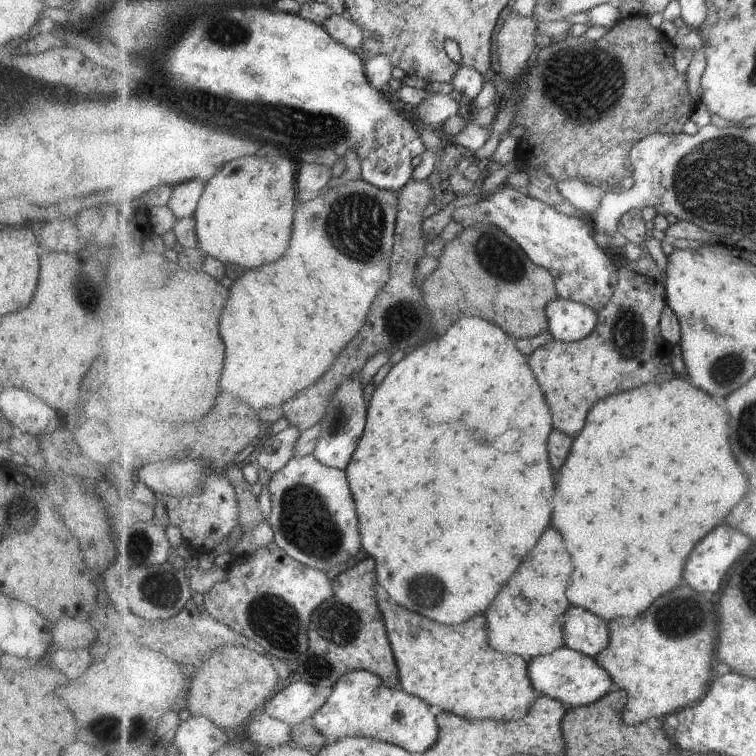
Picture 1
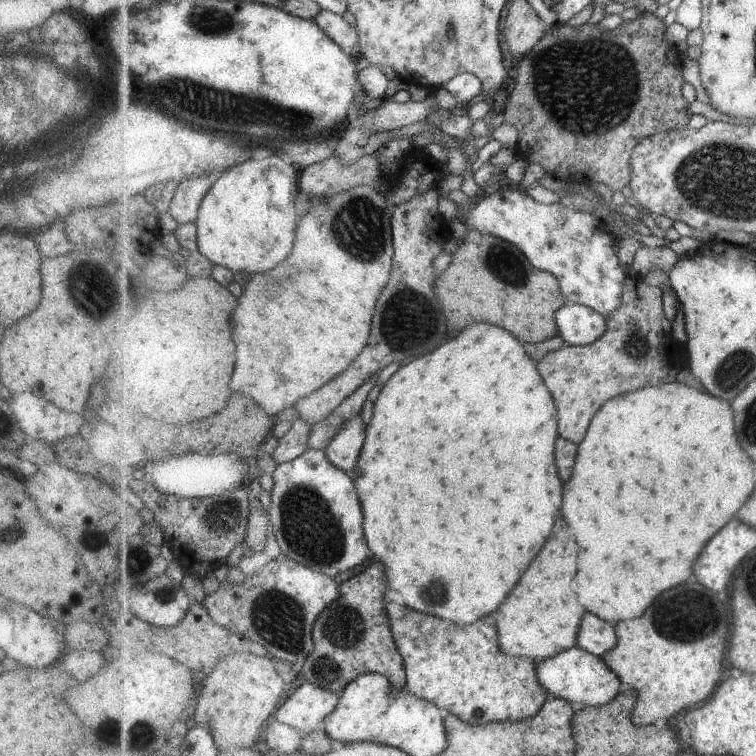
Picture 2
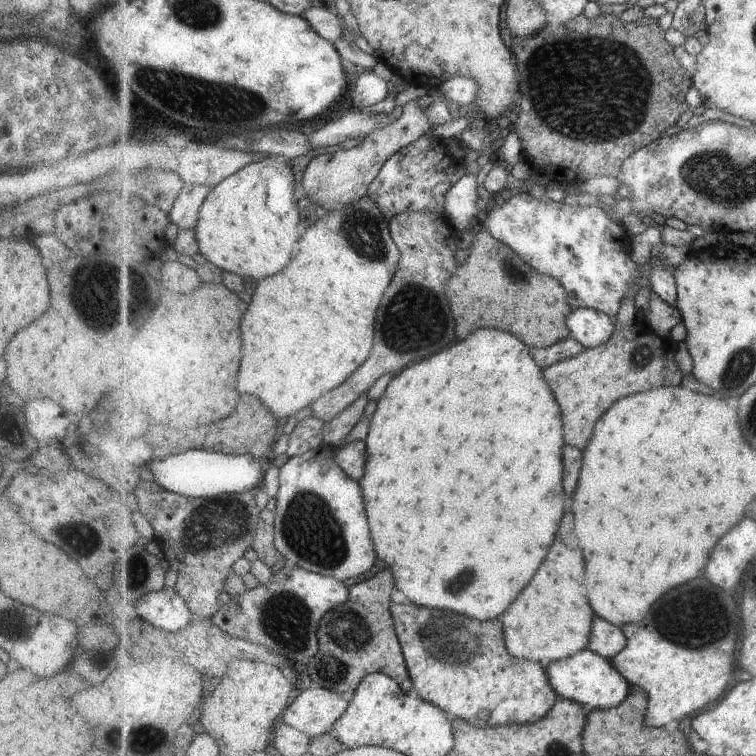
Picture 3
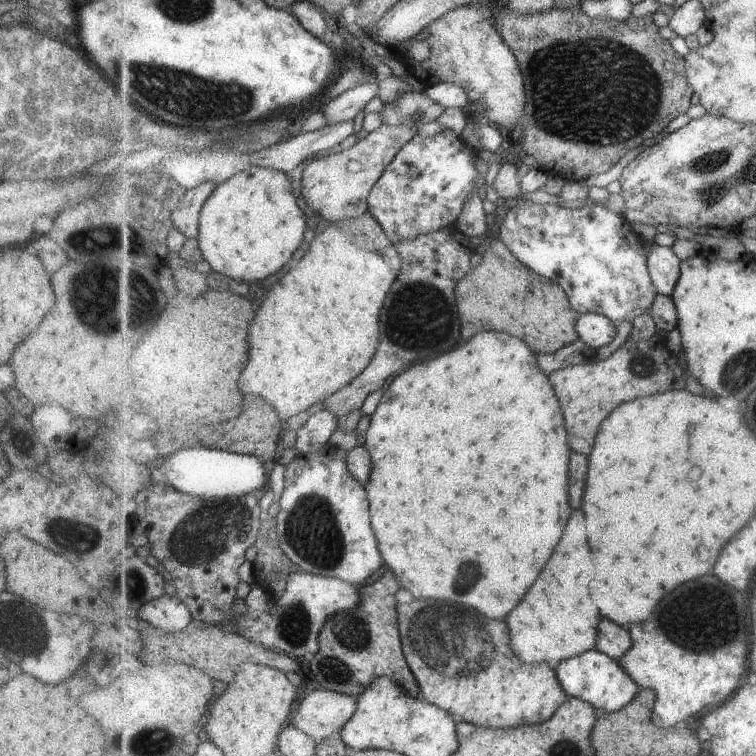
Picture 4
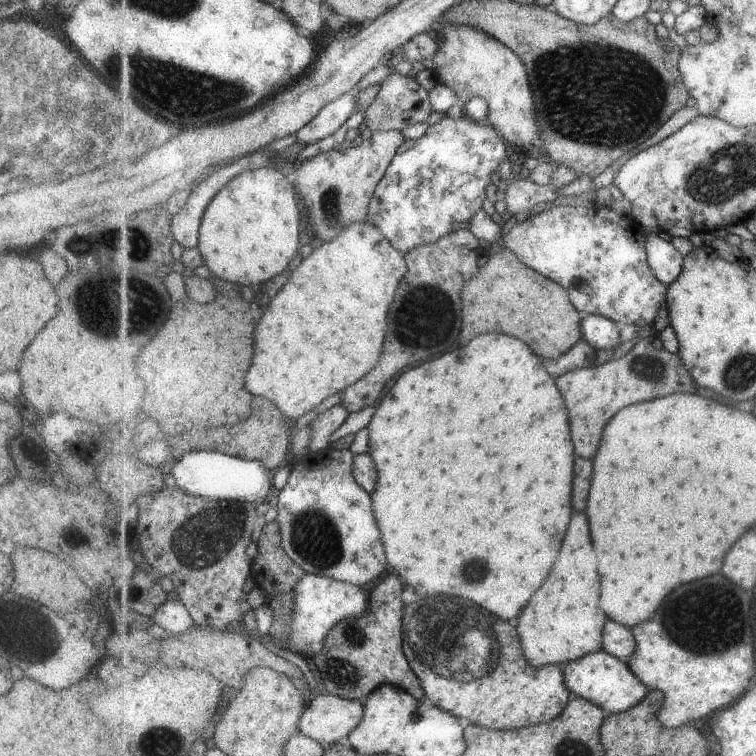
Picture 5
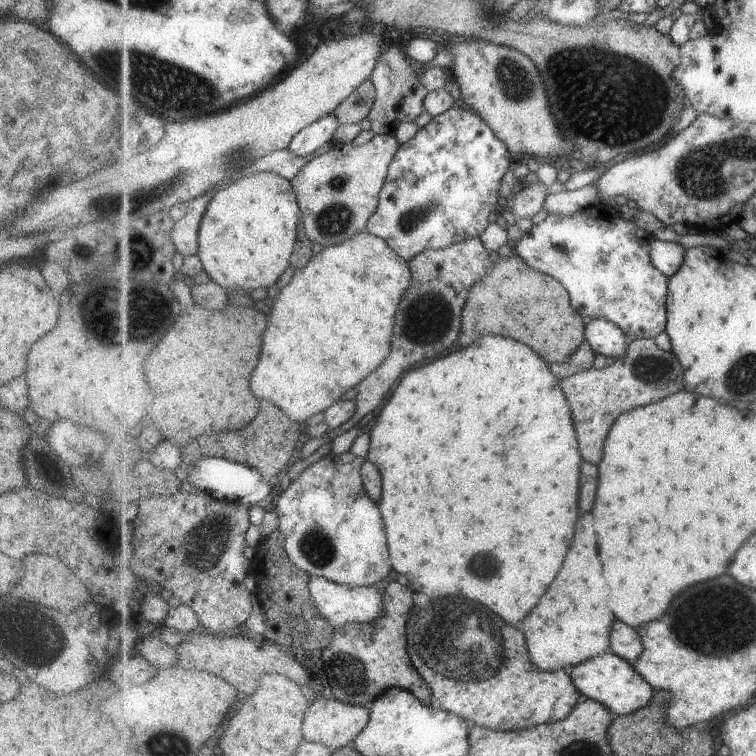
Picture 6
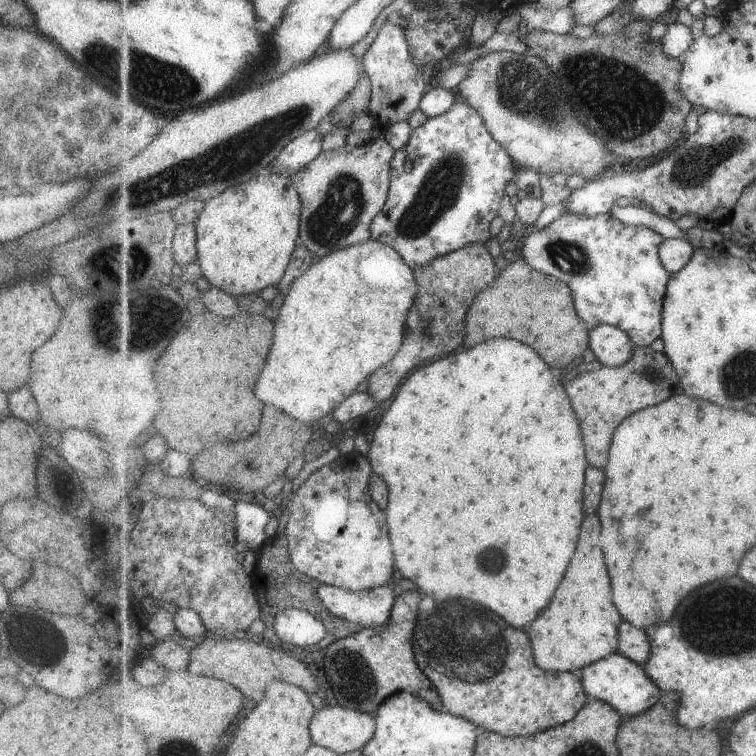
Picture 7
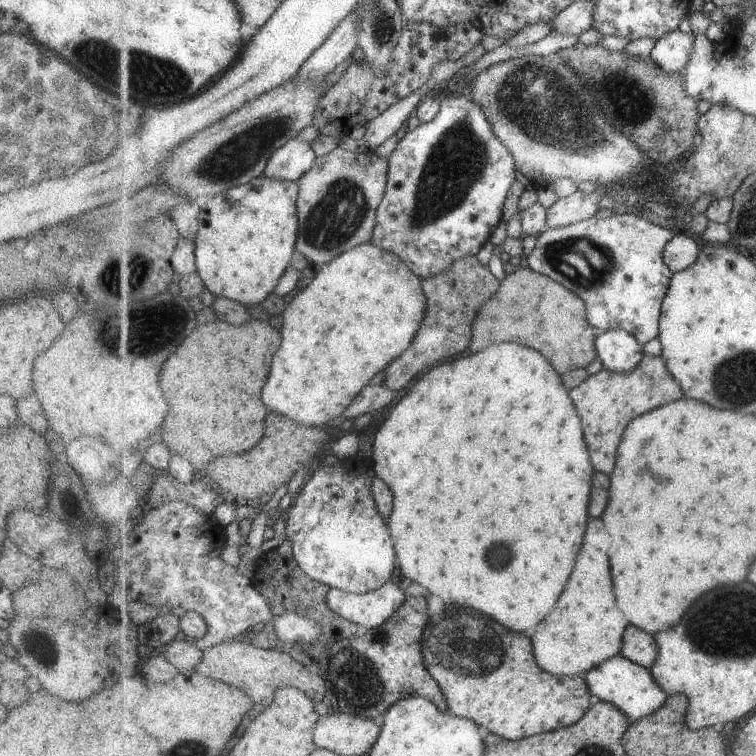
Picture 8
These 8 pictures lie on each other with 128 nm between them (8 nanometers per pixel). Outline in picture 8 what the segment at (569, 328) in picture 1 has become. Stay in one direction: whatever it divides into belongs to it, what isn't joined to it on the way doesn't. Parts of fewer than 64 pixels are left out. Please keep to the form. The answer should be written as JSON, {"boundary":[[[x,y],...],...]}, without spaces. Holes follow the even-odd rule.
{"boundary":[[[625,330],[603,331],[596,341],[598,357],[604,369],[612,372],[631,372],[643,361],[643,345]]]}

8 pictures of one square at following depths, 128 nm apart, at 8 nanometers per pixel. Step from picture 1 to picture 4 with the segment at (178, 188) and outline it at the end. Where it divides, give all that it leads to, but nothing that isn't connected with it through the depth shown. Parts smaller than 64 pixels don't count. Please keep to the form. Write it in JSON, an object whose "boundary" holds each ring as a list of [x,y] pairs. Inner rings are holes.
{"boundary":[[[207,181],[188,189],[179,206],[172,211],[175,228],[183,232],[188,239],[198,238],[201,209],[218,186],[216,182]]]}

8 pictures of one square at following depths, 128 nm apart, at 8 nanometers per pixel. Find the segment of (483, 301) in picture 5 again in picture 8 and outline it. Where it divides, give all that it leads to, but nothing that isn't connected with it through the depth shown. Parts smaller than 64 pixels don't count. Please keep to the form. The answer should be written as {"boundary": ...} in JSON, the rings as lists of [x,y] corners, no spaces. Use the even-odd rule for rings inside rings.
{"boundary":[[[518,267],[512,274],[506,275],[501,281],[499,292],[491,296],[479,310],[478,316],[474,321],[474,336],[472,337],[469,351],[483,351],[487,346],[491,346],[495,342],[513,342],[523,344],[523,346],[531,346],[535,350],[541,348],[542,353],[545,352],[547,356],[553,358],[557,370],[561,374],[567,374],[574,368],[587,368],[598,357],[596,341],[599,334],[602,334],[602,332],[599,328],[595,328],[590,324],[587,318],[585,302],[577,294],[569,292],[567,288],[563,288],[563,284],[555,282],[553,278],[533,272],[530,267]]]}

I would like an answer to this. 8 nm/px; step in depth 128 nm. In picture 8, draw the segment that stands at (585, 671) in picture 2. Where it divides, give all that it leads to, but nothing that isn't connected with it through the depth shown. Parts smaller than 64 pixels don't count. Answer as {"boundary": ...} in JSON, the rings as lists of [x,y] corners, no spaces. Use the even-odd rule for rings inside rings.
{"boundary":[[[621,654],[605,660],[596,668],[591,668],[584,677],[595,700],[606,701],[617,706],[631,722],[659,711],[659,708],[662,708],[663,704],[670,699],[670,695],[655,681],[649,668],[632,662]]]}

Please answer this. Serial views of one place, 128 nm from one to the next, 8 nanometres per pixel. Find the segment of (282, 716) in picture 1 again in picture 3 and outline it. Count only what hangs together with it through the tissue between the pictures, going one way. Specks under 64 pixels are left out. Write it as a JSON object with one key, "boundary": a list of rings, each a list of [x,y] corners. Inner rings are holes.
{"boundary":[[[309,688],[301,691],[287,707],[283,716],[285,724],[302,730],[310,737],[333,731],[338,721],[353,700],[354,693],[340,693],[328,688]]]}

